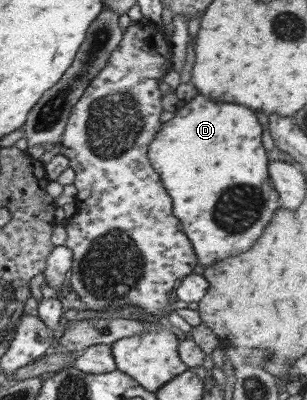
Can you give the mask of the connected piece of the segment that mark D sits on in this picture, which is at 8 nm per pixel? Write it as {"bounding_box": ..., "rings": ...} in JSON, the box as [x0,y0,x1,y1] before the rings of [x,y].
{"bounding_box":[147,96,280,270],"rings":[[[195,96],[191,102],[187,102],[187,108],[181,106],[175,116],[161,126],[157,138],[149,143],[147,158],[171,197],[173,215],[191,242],[199,270],[215,261],[251,250],[261,234],[265,234],[273,212],[280,207],[279,193],[269,178],[267,154],[261,143],[261,134],[261,124],[255,112],[247,106],[213,102],[207,96]]]}

